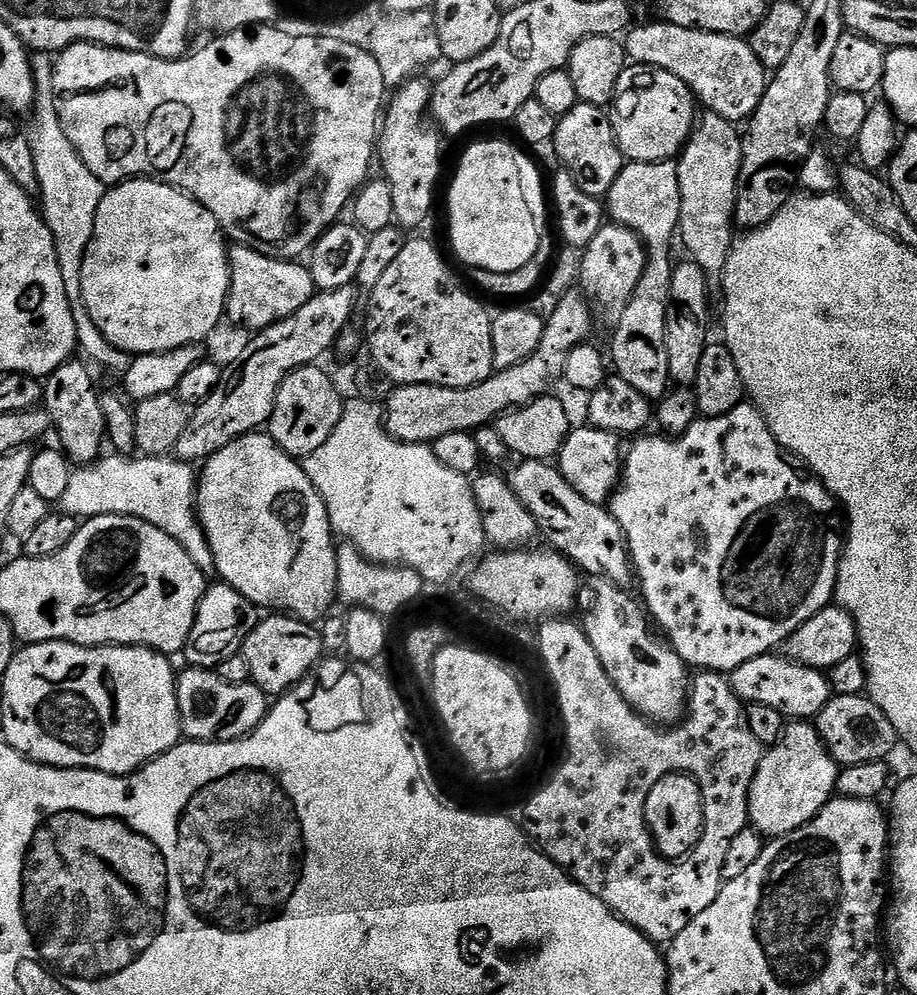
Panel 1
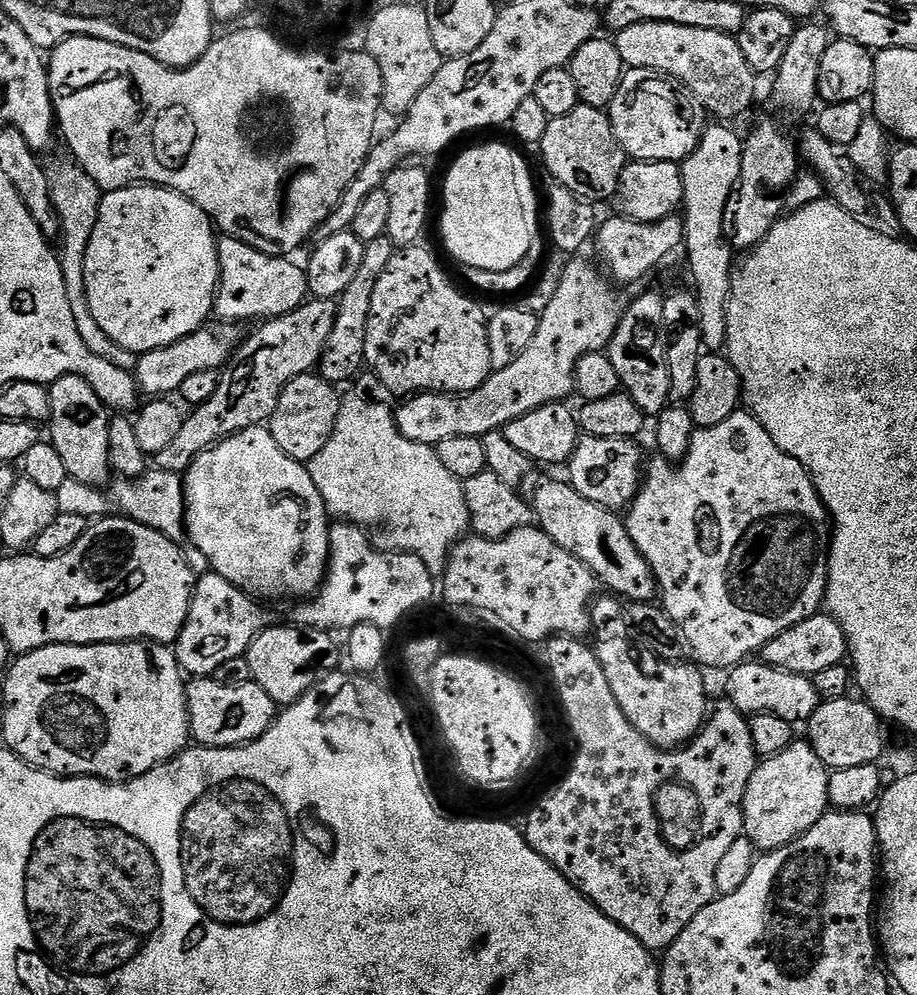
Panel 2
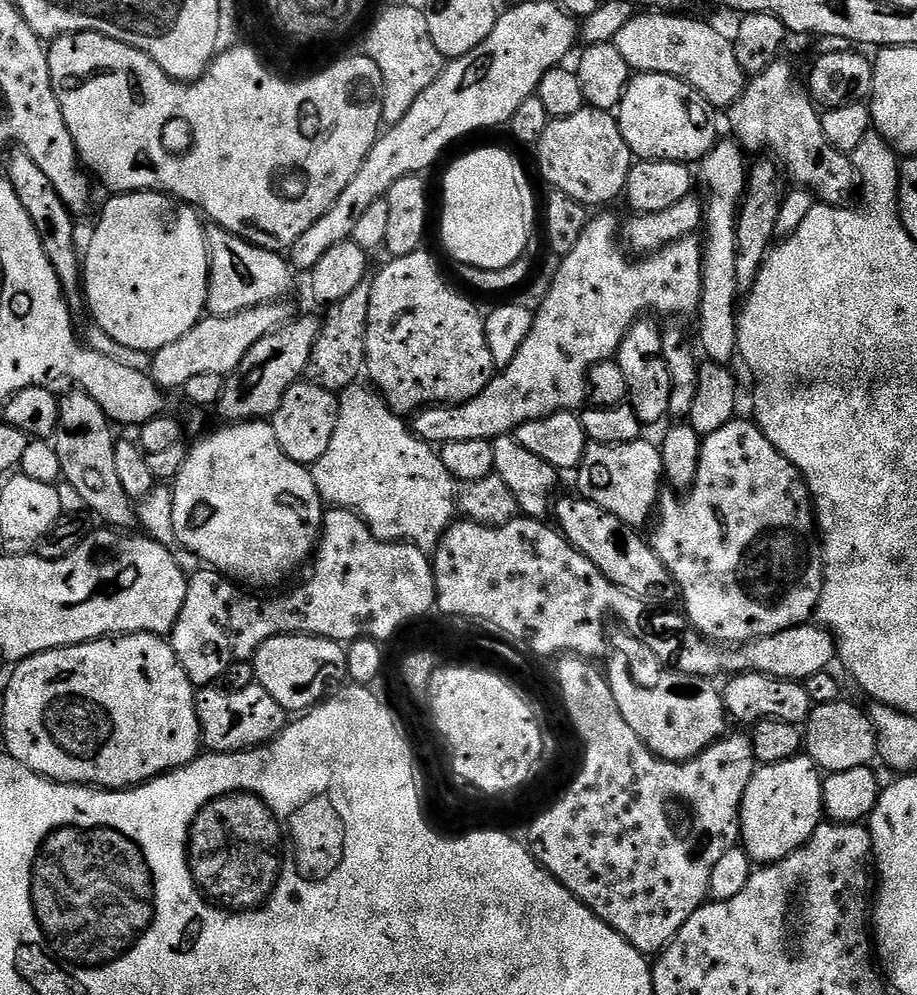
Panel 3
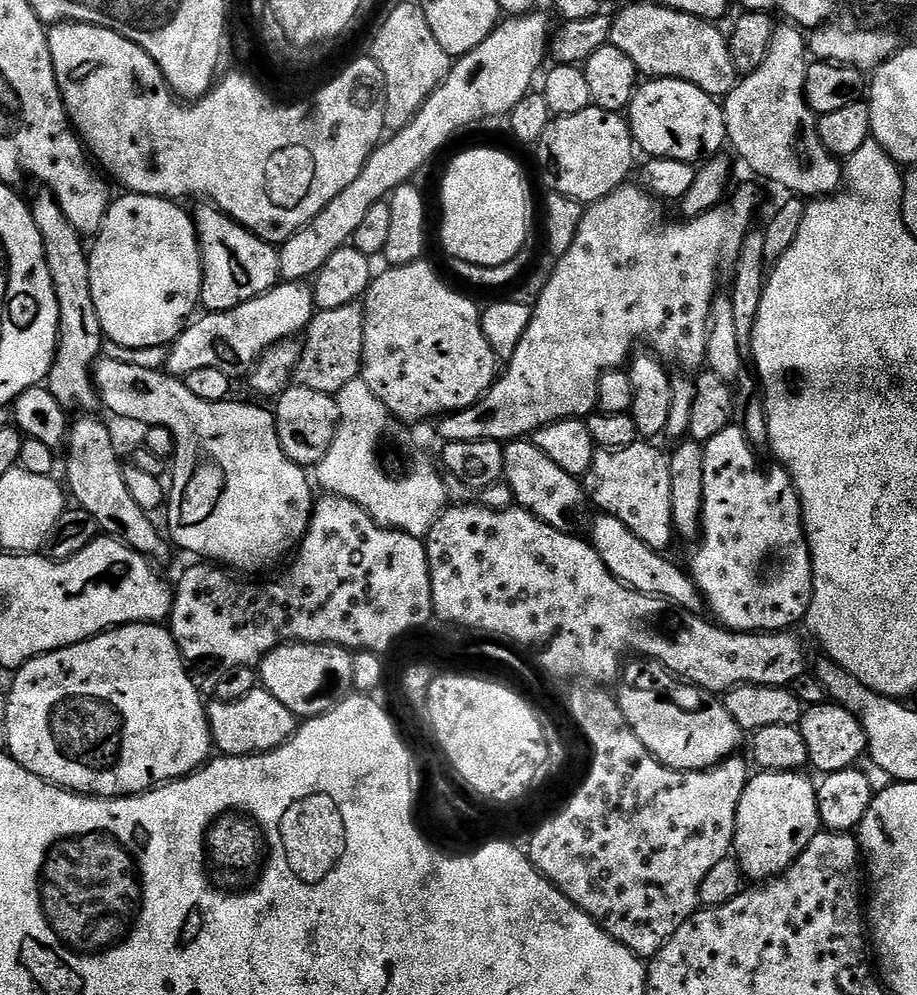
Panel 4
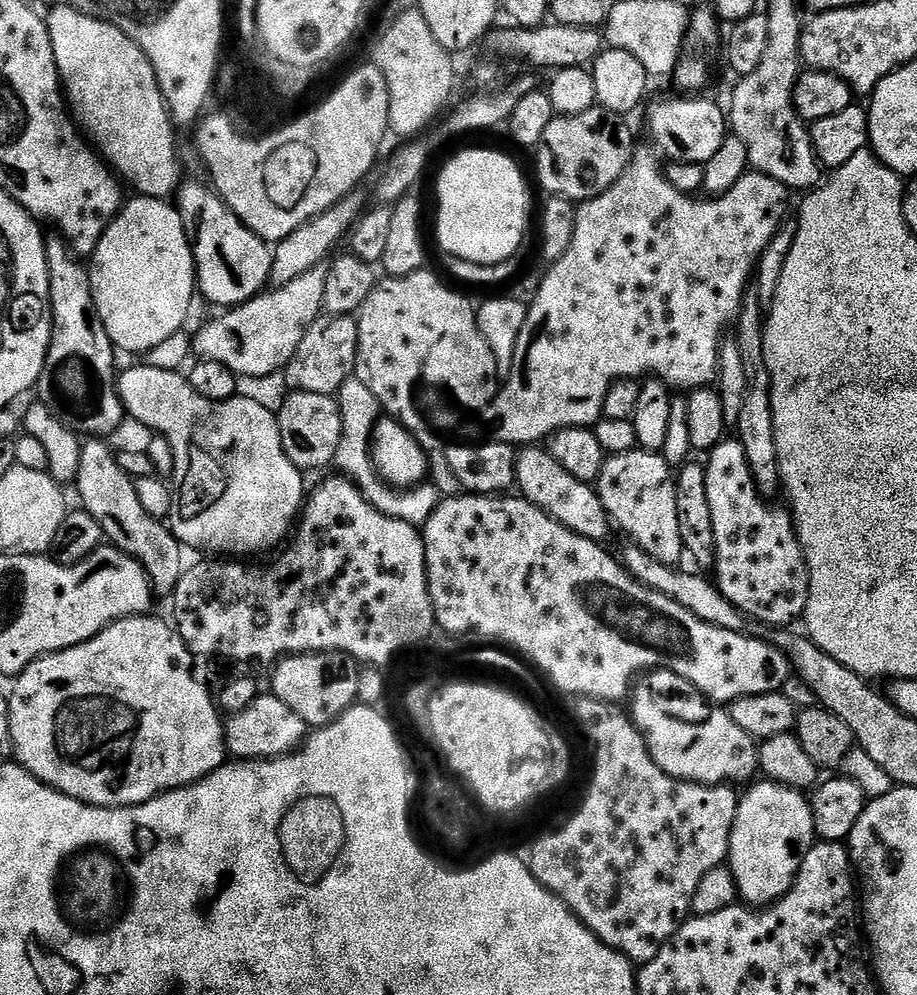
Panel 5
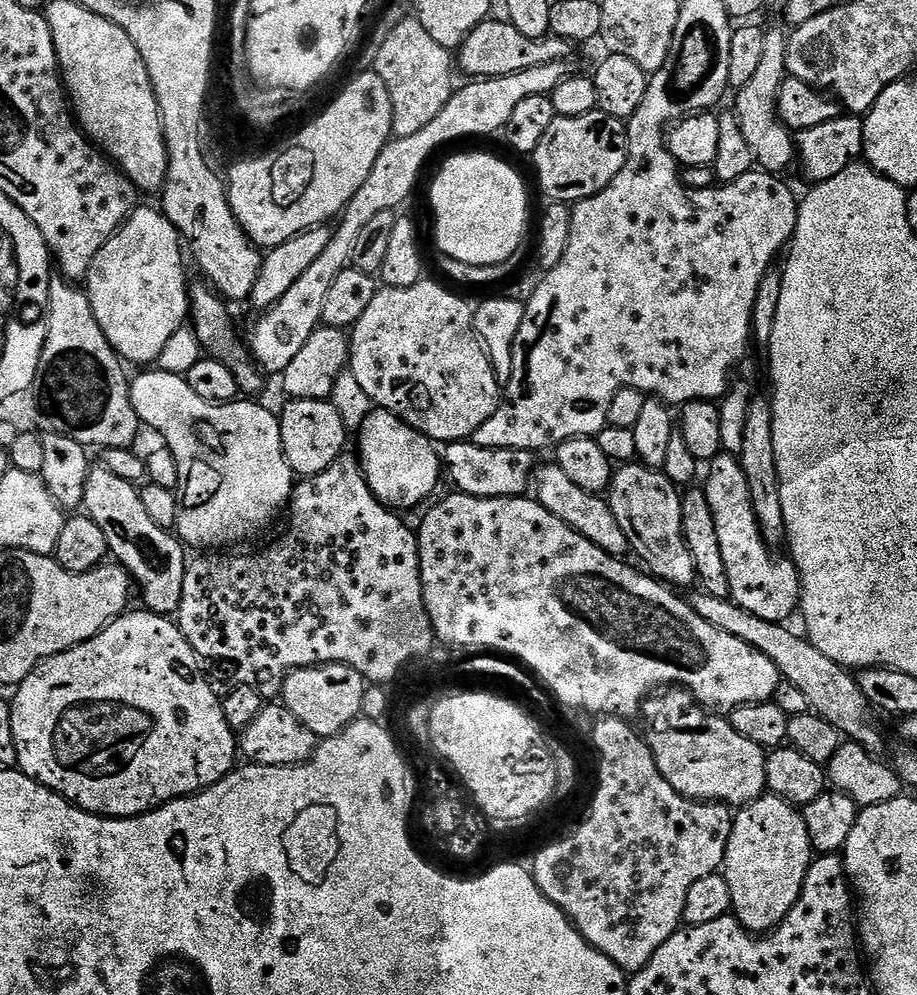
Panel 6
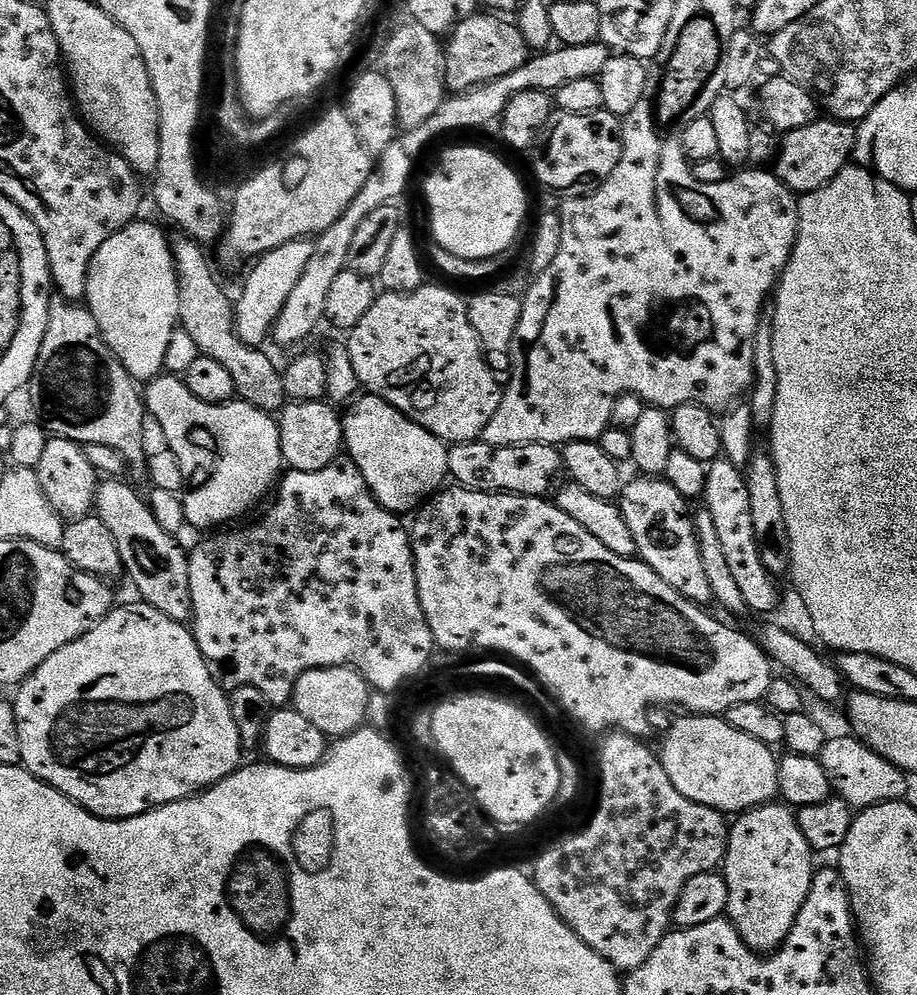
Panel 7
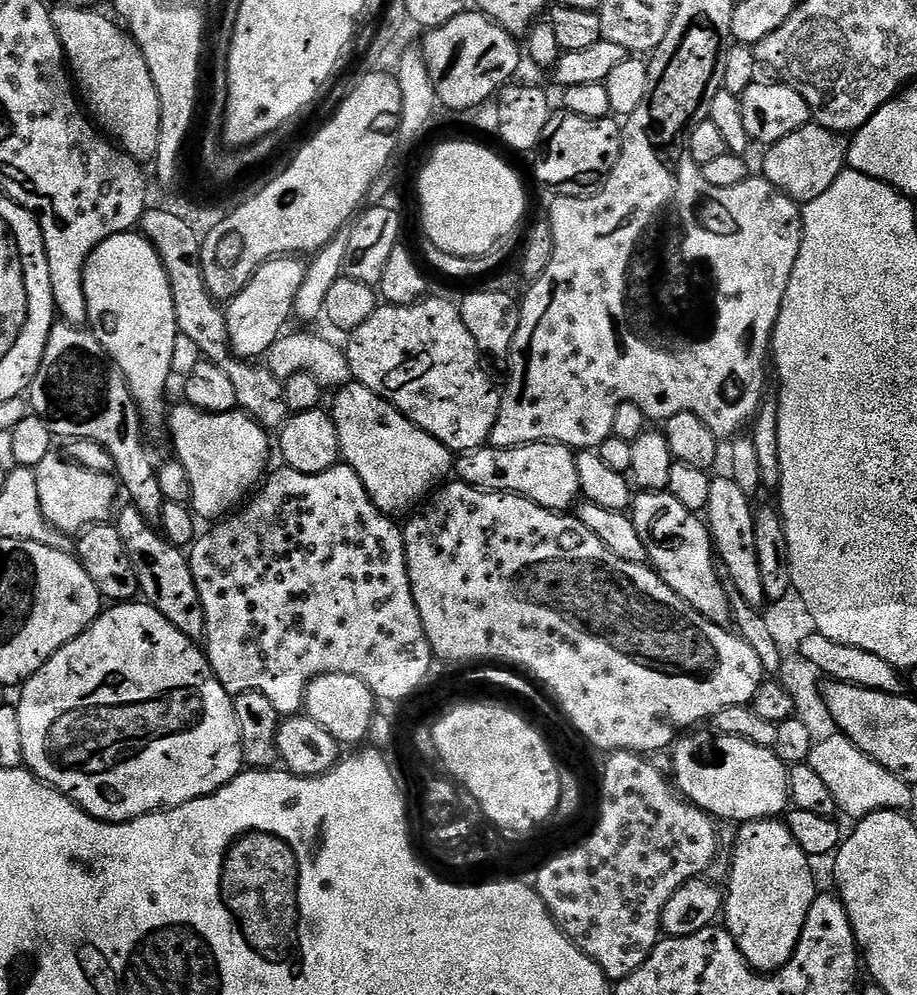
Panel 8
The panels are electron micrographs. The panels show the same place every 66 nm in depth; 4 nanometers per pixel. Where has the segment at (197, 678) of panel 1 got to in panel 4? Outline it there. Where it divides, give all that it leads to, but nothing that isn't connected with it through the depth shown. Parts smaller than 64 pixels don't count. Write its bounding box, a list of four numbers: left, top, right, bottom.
[206,686,298,756]

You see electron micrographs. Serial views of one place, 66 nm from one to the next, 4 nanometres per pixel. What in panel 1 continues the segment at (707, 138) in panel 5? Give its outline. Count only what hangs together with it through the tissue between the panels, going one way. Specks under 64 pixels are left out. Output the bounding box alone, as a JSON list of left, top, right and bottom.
[610,63,698,162]

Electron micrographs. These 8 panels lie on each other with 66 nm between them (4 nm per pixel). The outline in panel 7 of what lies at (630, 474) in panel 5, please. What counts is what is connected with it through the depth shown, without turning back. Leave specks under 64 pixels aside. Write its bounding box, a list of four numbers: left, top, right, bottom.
[618,474,712,605]

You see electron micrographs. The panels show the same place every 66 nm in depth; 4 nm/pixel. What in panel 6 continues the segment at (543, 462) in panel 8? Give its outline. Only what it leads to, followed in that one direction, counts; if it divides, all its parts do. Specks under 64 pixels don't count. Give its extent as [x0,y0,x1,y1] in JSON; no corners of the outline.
[442,442,534,498]

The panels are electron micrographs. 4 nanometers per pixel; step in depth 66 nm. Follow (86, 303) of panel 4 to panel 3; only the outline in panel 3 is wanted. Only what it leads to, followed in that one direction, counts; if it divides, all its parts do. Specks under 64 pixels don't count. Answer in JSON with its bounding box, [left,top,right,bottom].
[6,150,86,314]

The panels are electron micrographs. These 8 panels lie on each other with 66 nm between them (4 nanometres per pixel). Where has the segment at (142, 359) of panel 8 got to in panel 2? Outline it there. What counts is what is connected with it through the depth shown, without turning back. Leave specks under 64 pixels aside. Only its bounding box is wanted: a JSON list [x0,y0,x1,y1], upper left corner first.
[86,183,220,354]

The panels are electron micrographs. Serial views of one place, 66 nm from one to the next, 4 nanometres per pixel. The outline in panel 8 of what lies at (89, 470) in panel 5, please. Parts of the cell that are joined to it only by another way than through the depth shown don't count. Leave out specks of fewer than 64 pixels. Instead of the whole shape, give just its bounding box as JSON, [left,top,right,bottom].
[114,506,206,642]

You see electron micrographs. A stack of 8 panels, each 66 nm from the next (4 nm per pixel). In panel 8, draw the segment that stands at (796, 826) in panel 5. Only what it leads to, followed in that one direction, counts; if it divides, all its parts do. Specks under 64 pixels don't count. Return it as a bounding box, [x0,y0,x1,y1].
[722,818,818,974]

